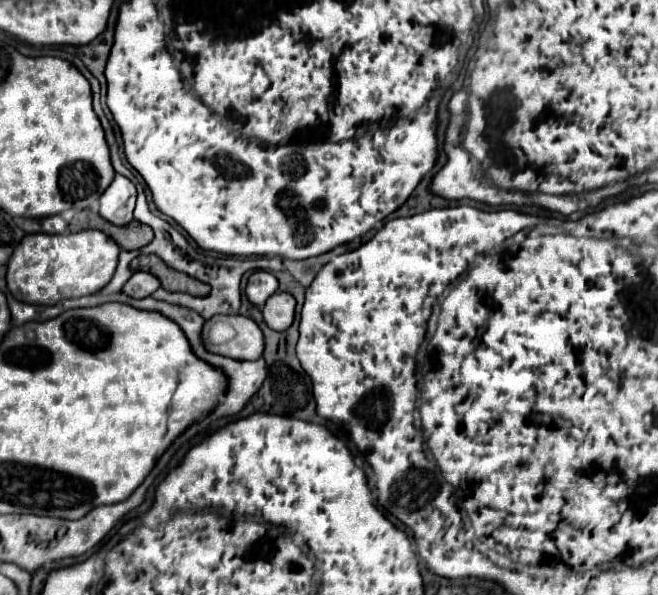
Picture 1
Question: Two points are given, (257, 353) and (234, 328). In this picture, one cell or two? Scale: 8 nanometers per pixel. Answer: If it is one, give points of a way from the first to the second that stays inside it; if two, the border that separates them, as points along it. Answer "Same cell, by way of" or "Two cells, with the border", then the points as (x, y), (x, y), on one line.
Same cell, by way of (250, 338)

